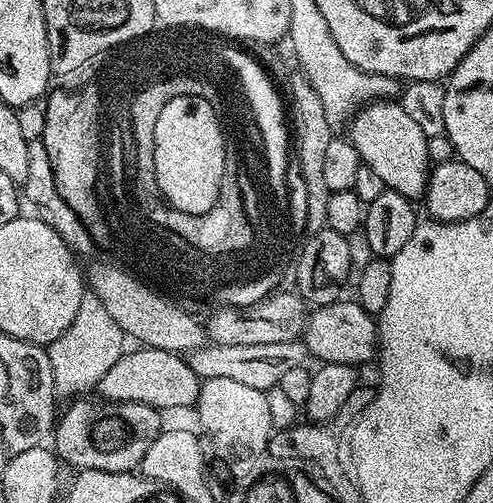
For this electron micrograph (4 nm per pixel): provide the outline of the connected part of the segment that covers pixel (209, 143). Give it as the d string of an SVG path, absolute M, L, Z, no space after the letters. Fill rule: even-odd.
M187 96L171 98L153 131L155 178L165 201L175 210L203 214L215 206L224 174L225 136L211 103Z

